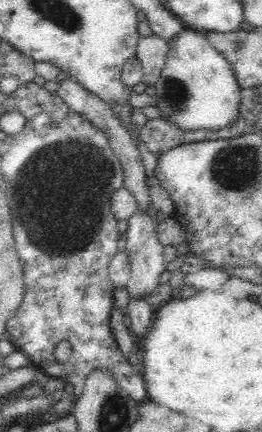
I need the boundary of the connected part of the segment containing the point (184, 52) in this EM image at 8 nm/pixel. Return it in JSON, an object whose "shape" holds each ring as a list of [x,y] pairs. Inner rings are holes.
{"shape":[[[184,28],[167,40],[168,54],[163,72],[156,82],[156,108],[165,110],[165,116],[182,129],[222,128],[230,124],[236,116],[236,109],[241,100],[241,88],[233,75],[232,67],[210,44],[204,32]]]}

